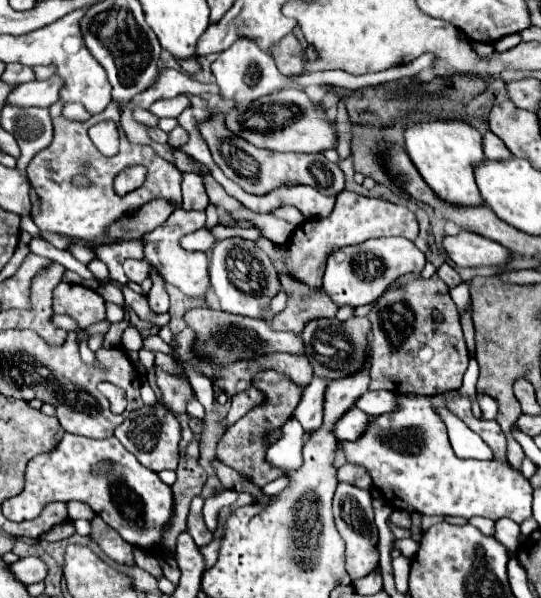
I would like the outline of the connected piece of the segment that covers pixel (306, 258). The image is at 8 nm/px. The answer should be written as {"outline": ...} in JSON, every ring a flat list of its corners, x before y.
{"outline":[[350,191,340,193,340,201,334,209,334,213,328,219,308,219,302,225,296,227,292,233,290,241,286,245,274,245,272,241,258,237,254,243,270,255,270,261,274,263,274,269,278,275,290,275,292,279,308,285,310,289,320,289,322,287,322,275,324,275,324,265,326,259,332,251,346,247,346,245,358,245,366,239,372,237,406,237,414,241,418,237,418,223,414,213,408,207,394,205,384,199,374,199,374,197,362,197]]}

